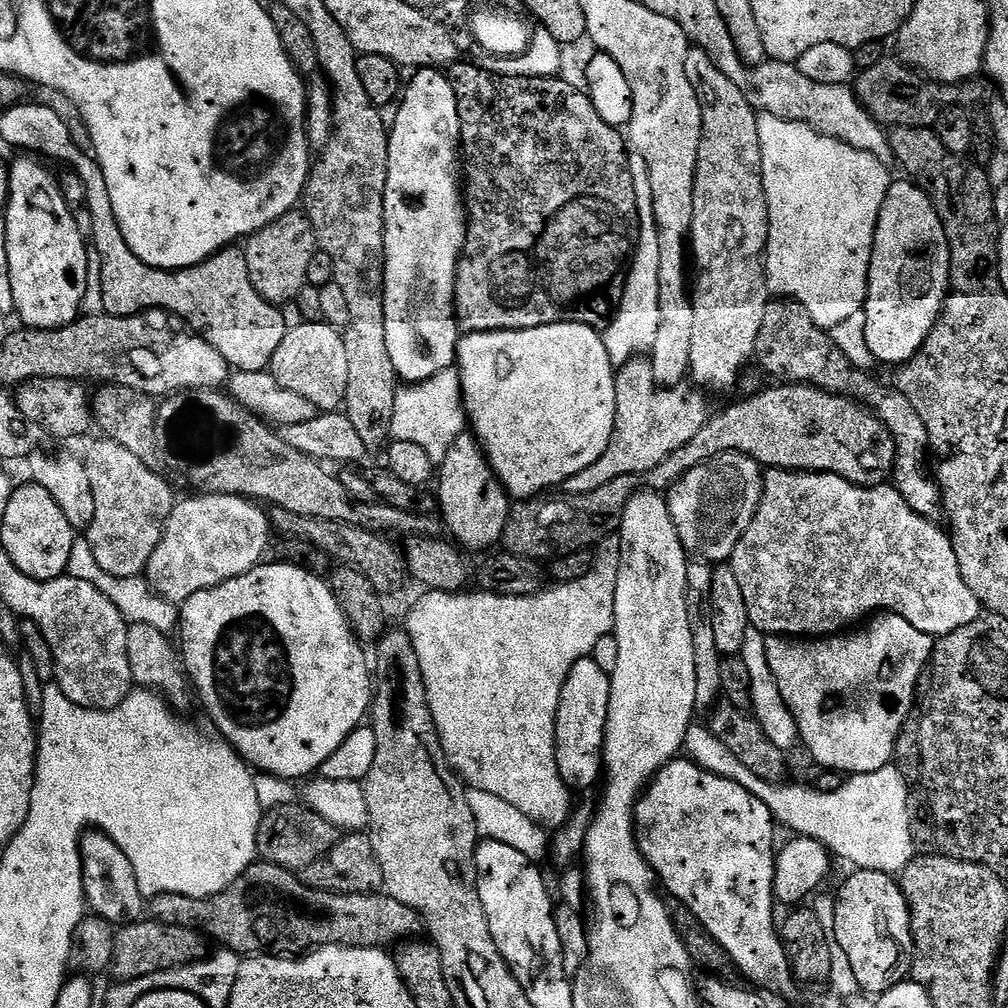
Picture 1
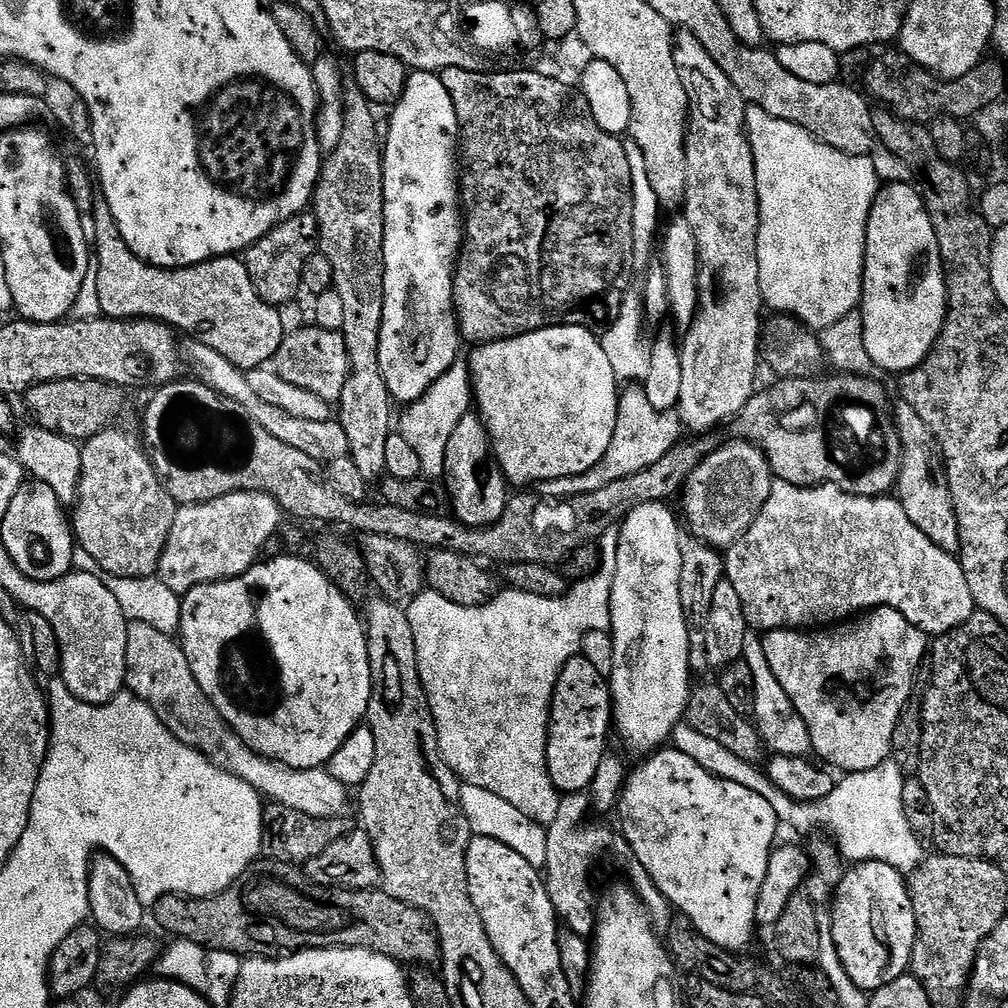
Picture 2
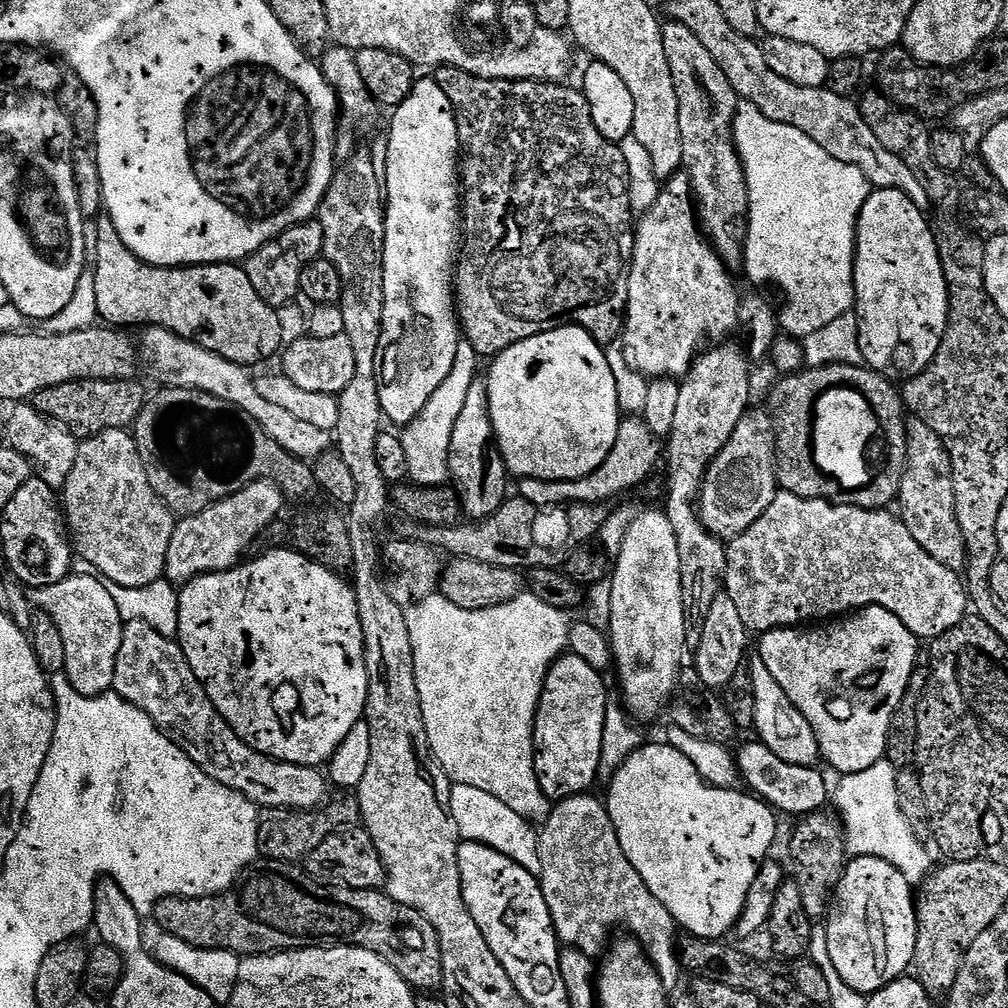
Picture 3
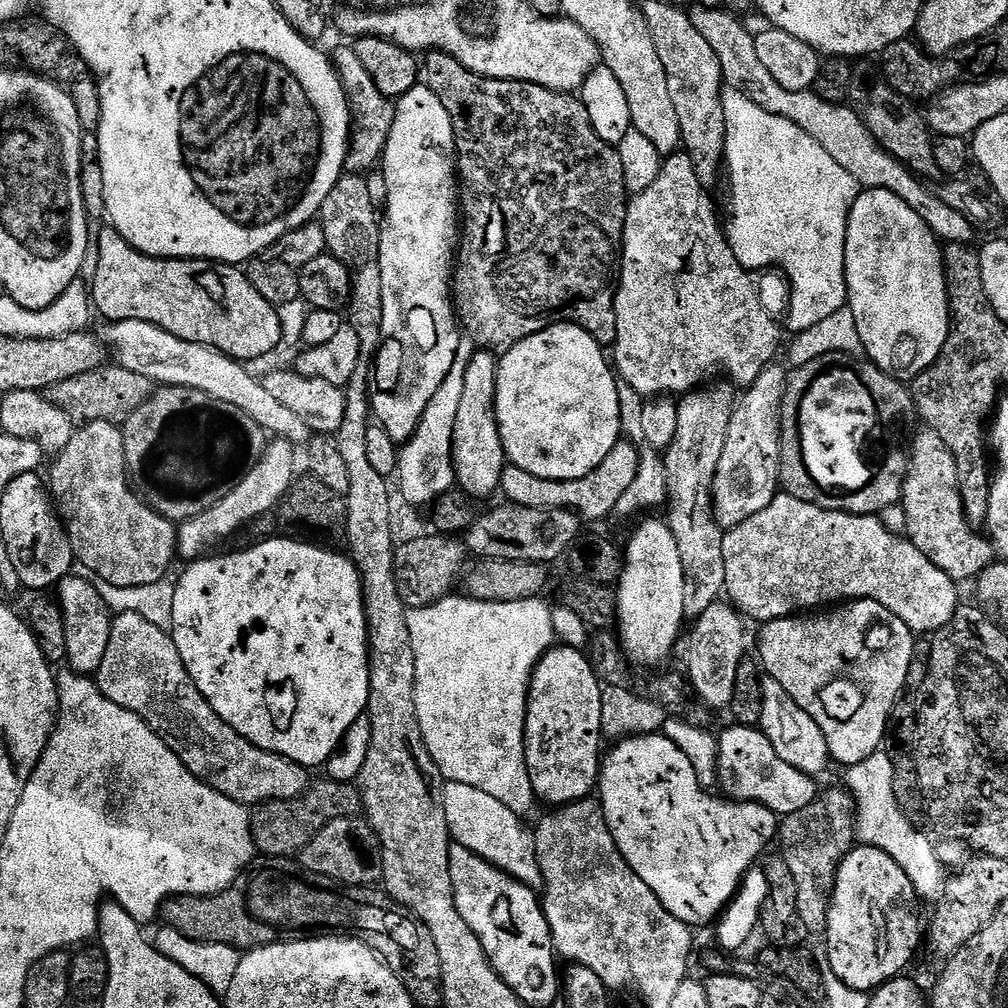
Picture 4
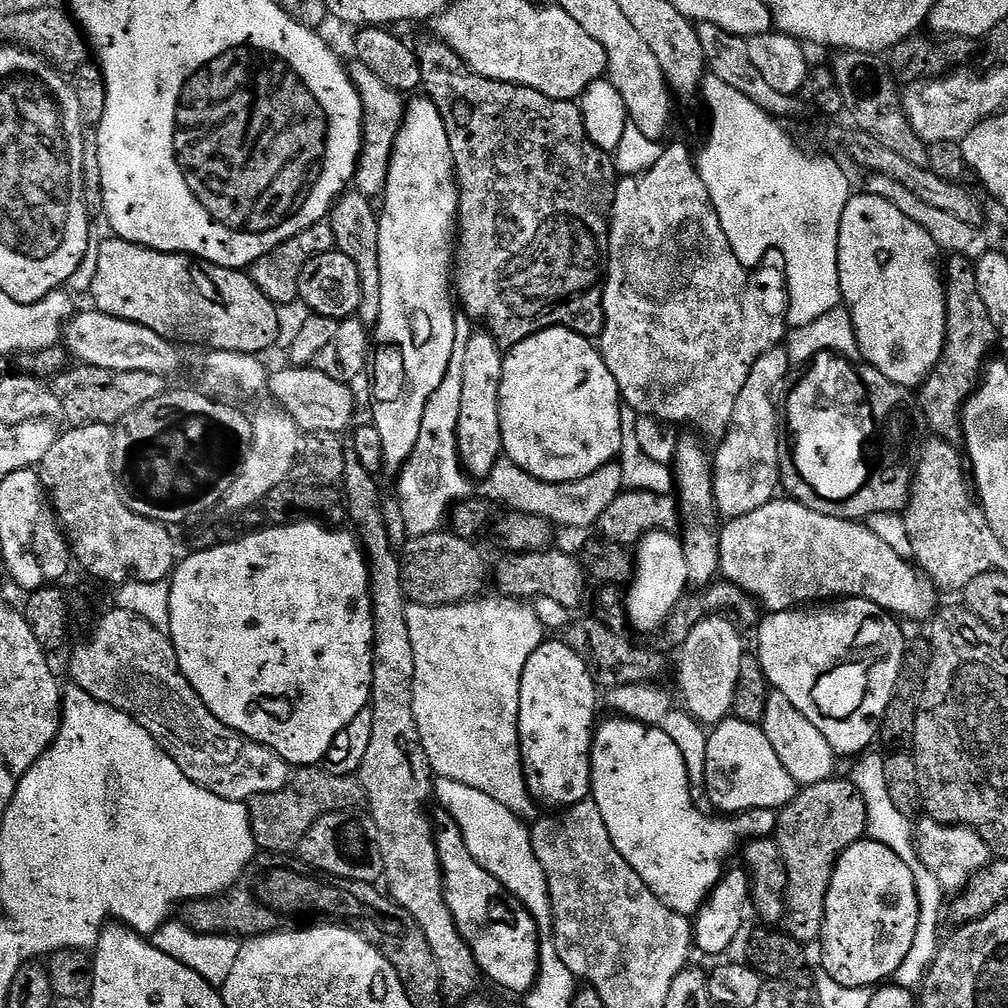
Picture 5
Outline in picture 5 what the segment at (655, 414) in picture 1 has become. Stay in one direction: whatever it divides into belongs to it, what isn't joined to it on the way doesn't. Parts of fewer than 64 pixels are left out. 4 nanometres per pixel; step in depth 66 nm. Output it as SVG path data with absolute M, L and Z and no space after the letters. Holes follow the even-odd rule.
M501 458L494 466L490 477L491 495L505 504L505 509L537 516L549 524L560 528L588 528L599 525L606 506L614 502L621 492L625 491L624 478L619 463L613 462L594 470L581 480L571 480L565 484L551 484L545 480L534 478L526 470L522 470L513 460Z

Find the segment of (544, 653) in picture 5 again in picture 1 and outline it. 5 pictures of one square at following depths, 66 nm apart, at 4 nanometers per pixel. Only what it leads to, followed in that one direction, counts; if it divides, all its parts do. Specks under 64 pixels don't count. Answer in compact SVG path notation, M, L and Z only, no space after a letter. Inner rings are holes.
M593 658L573 666L564 683L556 719L556 757L558 770L569 789L592 788L604 768L604 731L612 693L612 678Z

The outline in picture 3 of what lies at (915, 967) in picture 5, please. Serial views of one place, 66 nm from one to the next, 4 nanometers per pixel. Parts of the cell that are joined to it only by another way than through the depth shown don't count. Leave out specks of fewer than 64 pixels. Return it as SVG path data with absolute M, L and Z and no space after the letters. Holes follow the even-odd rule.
M887 758L880 760L868 770L850 772L839 777L840 785L834 788L835 811L844 821L844 834L848 842L849 853L853 857L874 856L890 862L899 872L907 878L913 886L923 885L933 871L932 856L924 849L925 842L916 834L898 802L898 782L896 781L898 769Z

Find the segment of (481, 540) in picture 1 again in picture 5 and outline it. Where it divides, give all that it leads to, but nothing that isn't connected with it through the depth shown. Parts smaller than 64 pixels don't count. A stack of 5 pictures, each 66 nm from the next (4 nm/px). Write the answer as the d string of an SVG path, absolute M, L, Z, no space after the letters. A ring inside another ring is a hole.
M479 330L462 344L462 403L458 410L458 450L465 473L477 481L487 481L494 466L502 458L502 426L500 425L500 387L505 353L487 330Z

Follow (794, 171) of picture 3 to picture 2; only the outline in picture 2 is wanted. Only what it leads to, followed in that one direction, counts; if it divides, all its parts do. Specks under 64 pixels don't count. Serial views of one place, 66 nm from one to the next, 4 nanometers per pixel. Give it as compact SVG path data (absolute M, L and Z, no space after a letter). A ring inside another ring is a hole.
M752 106L744 113L744 127L748 129L748 141L756 159L758 174L758 206L760 207L760 225L758 226L758 286L764 299L765 309L776 314L795 316L797 320L813 330L823 330L834 326L838 318L846 318L846 314L857 311L860 298L864 295L864 251L866 250L866 228L870 218L870 210L879 194L882 181L878 170L874 170L874 162L870 156L851 156L842 150L834 150L816 139L802 126L794 126L794 122L786 122L782 118L774 118L766 114L766 110Z

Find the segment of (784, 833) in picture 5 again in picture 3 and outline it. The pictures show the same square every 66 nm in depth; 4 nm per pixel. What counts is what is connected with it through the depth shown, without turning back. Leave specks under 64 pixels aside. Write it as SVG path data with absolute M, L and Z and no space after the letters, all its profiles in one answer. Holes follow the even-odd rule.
M821 810L805 815L799 822L801 824L792 832L792 856L800 871L794 880L802 890L802 904L806 906L806 914L813 922L820 922L831 909L836 887L842 882L844 866L850 859L844 821L835 811Z

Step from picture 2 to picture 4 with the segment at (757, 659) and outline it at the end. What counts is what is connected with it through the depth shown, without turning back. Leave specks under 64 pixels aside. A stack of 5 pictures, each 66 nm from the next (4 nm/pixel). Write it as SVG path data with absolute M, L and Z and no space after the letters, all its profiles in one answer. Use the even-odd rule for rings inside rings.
M765 675L762 682L762 718L758 728L770 740L778 757L795 769L816 778L830 764L826 738L822 730L818 730L818 722L814 722L814 718L810 718L810 714L806 714L806 710L802 710L802 706L798 706L798 702L794 702L794 698L790 698L790 694L786 694L770 675Z

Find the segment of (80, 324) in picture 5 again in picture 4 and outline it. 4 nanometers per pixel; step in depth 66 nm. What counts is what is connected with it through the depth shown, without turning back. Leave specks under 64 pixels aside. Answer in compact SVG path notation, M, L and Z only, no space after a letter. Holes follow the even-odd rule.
M118 320L103 325L105 345L116 355L115 363L126 370L134 370L134 374L143 374L160 386L174 388L193 388L202 390L222 402L230 402L230 406L238 406L242 414L250 414L254 422L281 440L288 440L293 446L307 445L314 436L310 426L298 418L286 406L281 406L276 399L264 389L263 379L251 376L245 365L239 360L225 356L223 352L207 348L194 342L186 342L182 338L174 338L166 330L154 326L150 322L137 320Z

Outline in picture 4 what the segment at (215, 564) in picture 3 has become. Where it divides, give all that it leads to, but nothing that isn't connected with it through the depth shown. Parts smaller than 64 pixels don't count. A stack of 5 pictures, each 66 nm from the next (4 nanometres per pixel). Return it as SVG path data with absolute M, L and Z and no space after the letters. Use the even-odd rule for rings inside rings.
M273 439L265 447L262 458L248 471L246 478L242 478L238 486L234 486L234 490L230 490L230 494L222 498L222 502L194 518L183 521L176 530L176 550L179 559L191 562L209 555L213 550L219 549L216 547L223 540L230 539L243 524L250 523L255 516L266 515L280 499L281 503L289 495L294 477L297 475L296 452L297 449L288 440Z

